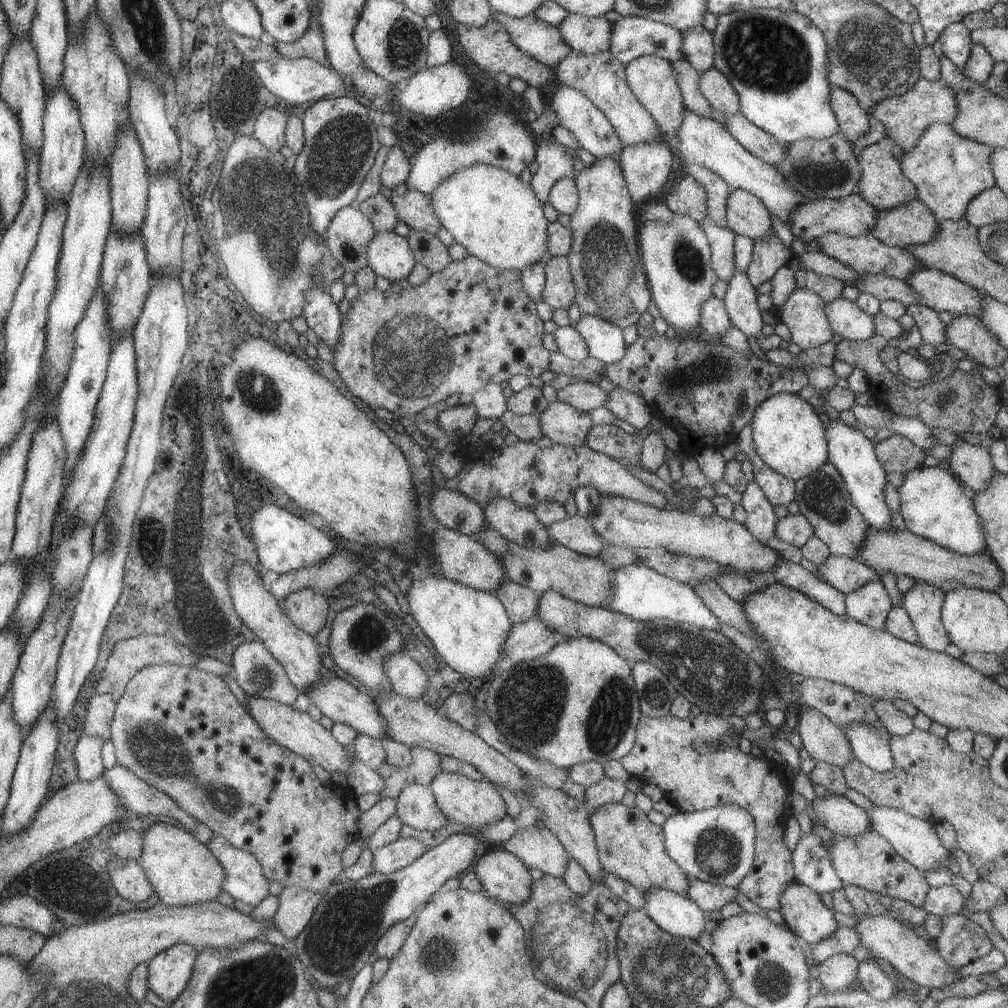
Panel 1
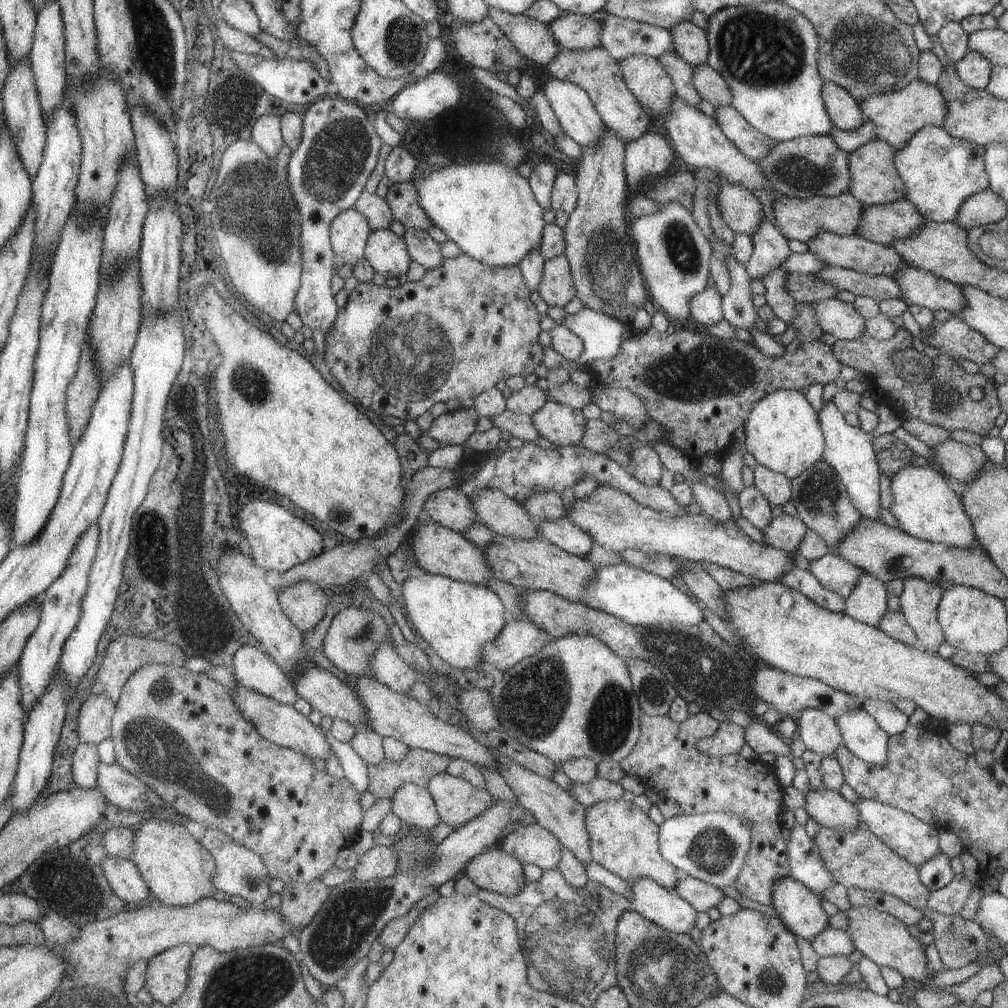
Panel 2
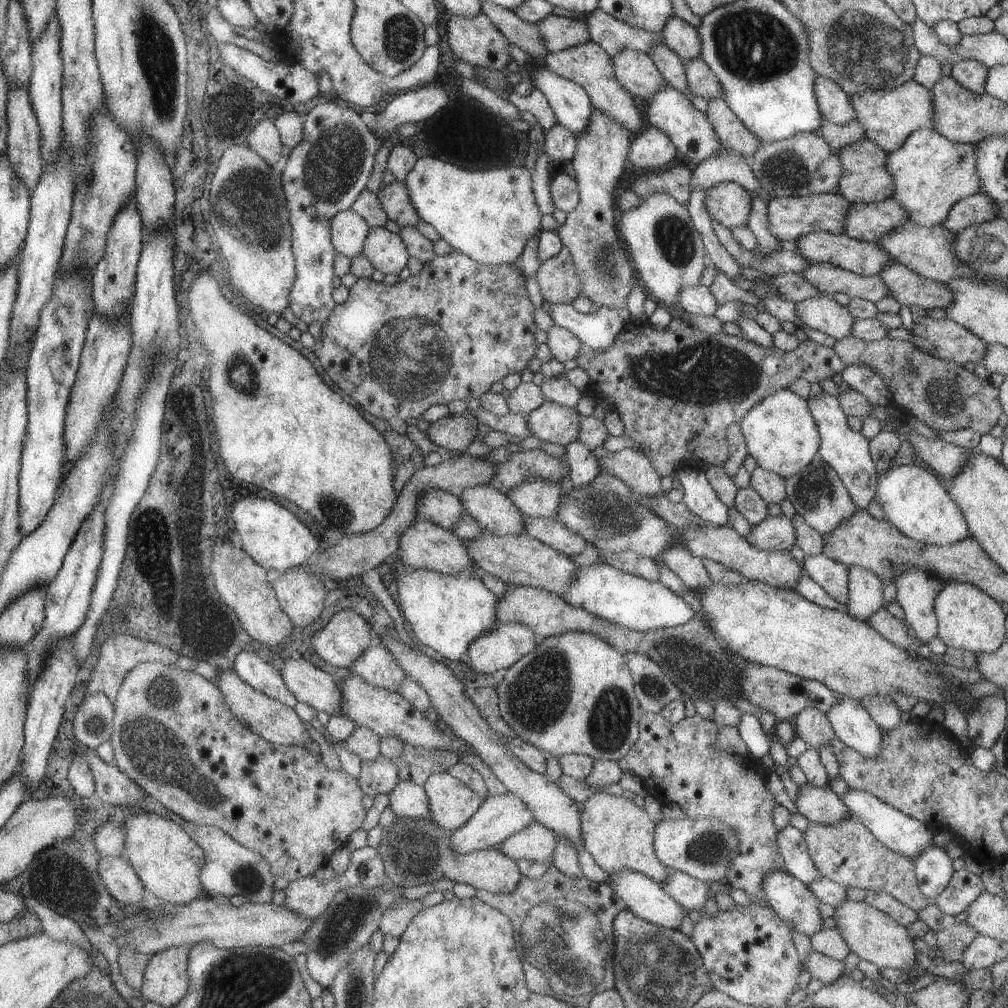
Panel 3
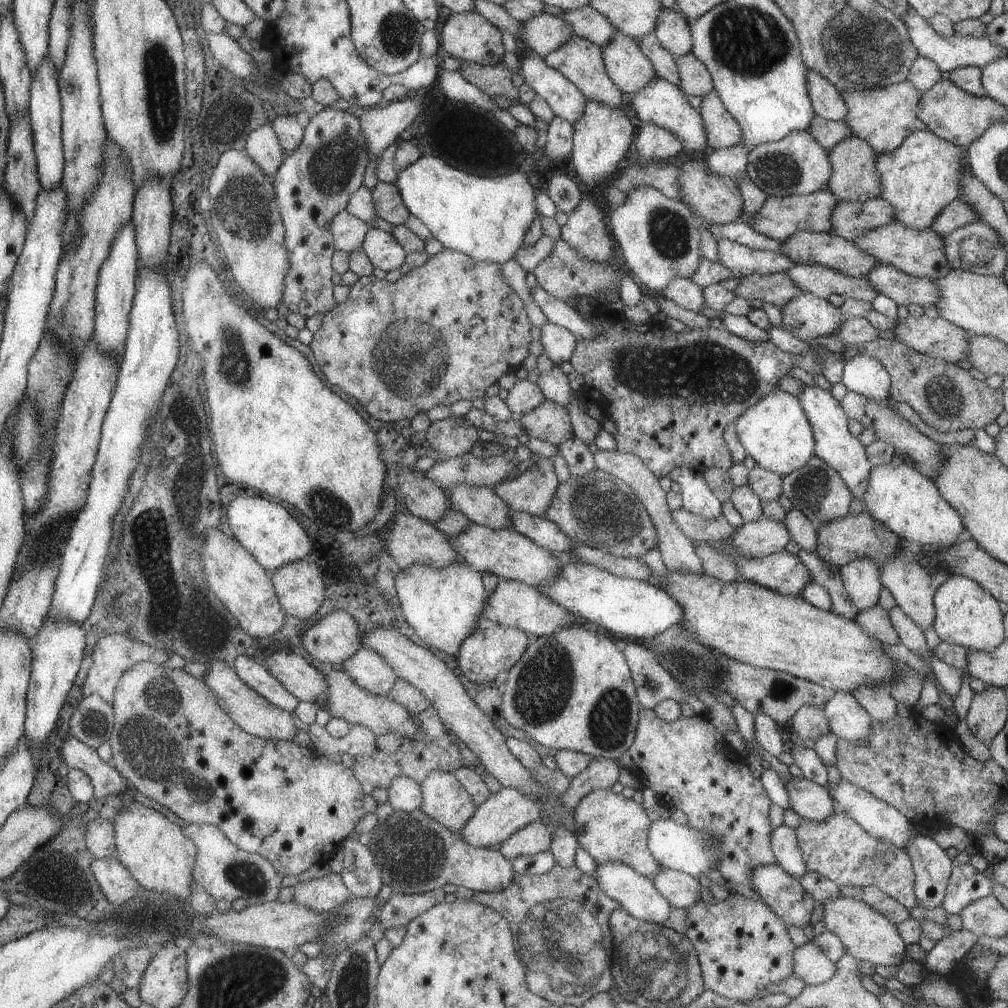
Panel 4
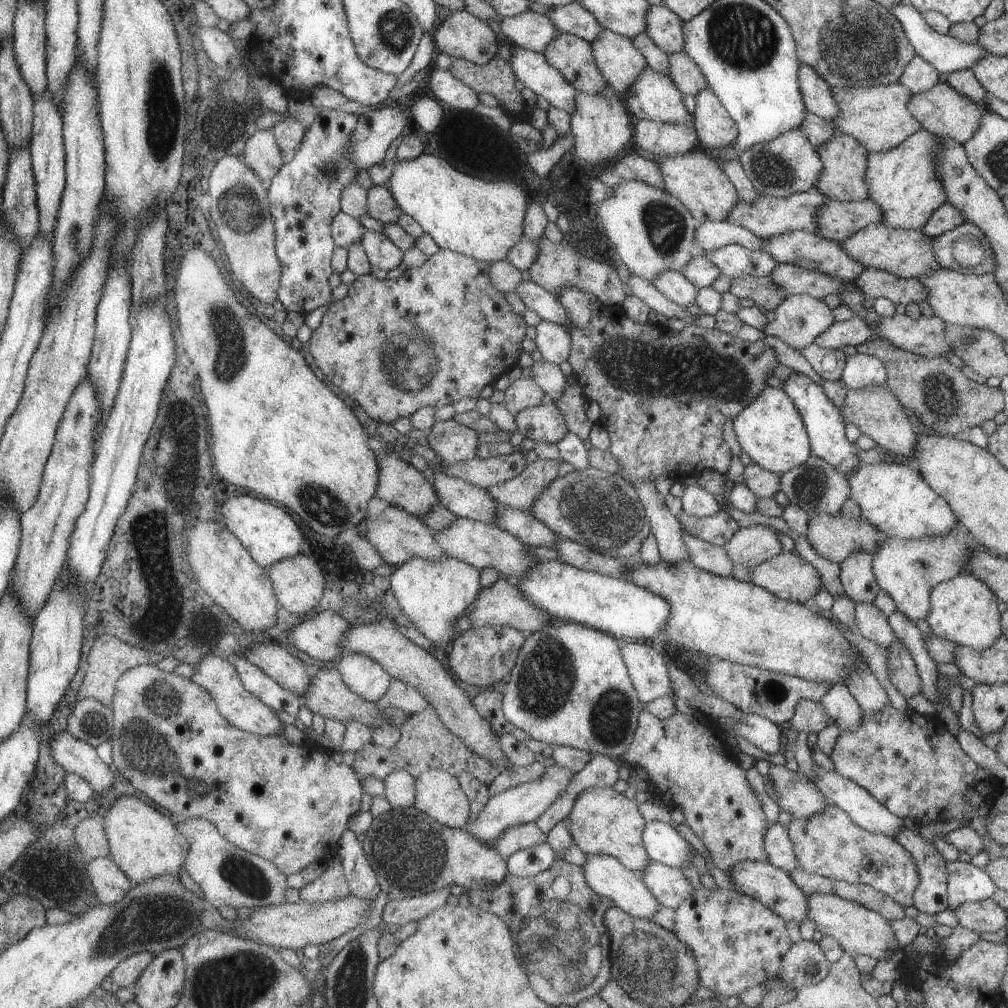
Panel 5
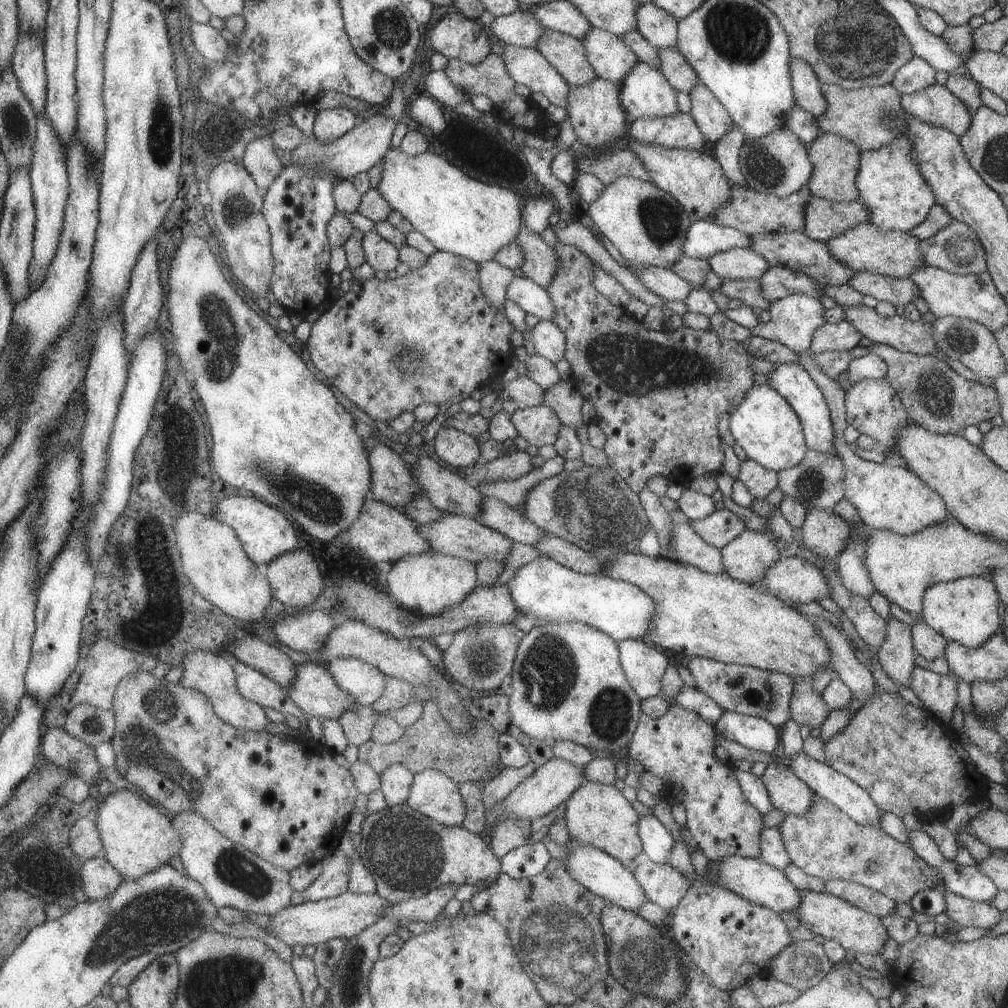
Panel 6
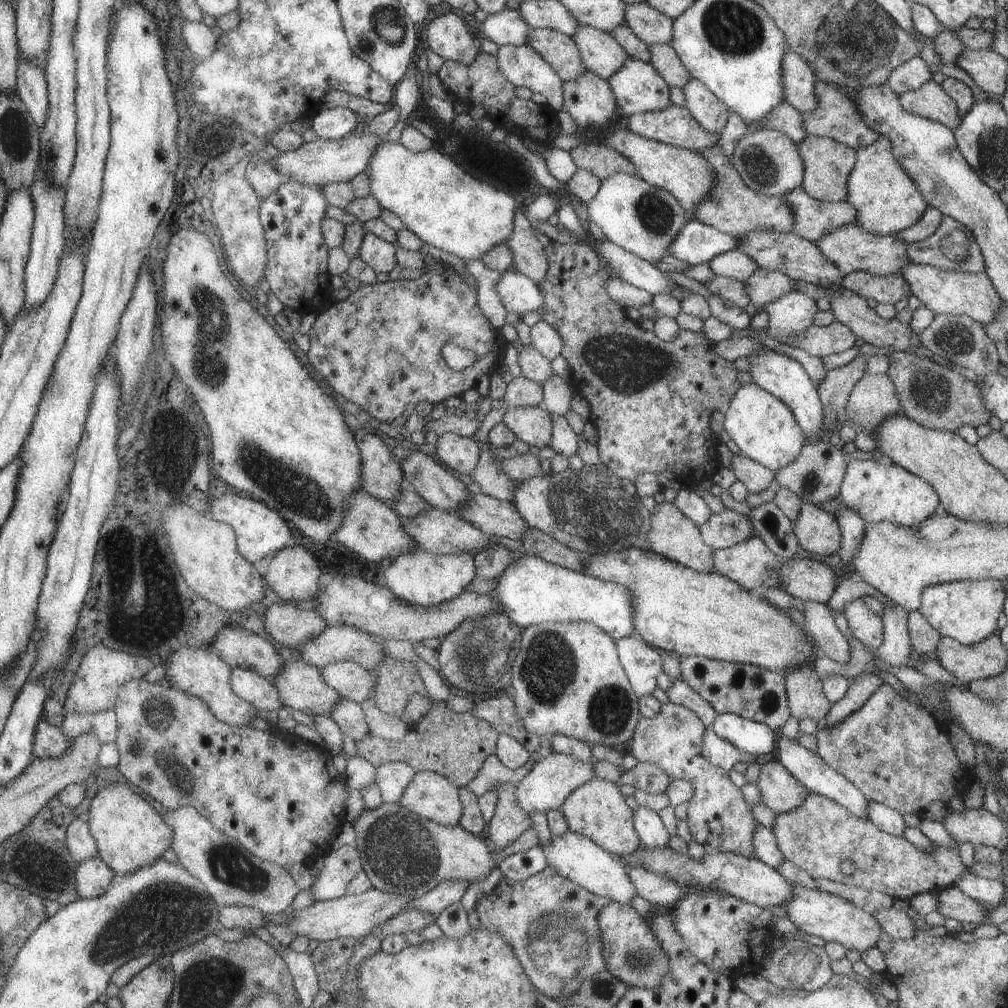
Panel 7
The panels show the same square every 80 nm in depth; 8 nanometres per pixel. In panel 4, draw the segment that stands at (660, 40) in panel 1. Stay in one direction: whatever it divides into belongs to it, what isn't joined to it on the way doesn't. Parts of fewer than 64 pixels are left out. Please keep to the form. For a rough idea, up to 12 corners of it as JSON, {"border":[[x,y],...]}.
{"border":[[591,5],[559,18],[572,34],[603,46],[615,33]]}

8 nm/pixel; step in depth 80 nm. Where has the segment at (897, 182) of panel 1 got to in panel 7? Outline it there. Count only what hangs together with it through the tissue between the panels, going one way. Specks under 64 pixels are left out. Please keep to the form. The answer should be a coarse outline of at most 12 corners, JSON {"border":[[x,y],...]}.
{"border":[[807,135],[796,147],[800,187],[843,201],[856,149]]}

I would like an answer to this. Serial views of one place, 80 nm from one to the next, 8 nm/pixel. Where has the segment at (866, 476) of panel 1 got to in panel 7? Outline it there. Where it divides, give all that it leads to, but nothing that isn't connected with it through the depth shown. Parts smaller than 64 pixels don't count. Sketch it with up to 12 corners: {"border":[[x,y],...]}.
{"border":[[746,357],[750,382],[792,412],[805,442],[823,440],[821,403],[799,362]]}

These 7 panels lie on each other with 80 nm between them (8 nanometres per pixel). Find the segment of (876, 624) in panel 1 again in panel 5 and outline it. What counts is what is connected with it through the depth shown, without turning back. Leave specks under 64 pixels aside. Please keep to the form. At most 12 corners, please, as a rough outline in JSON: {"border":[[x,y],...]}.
{"border":[[869,553],[838,562],[844,594],[871,603],[880,591]]}

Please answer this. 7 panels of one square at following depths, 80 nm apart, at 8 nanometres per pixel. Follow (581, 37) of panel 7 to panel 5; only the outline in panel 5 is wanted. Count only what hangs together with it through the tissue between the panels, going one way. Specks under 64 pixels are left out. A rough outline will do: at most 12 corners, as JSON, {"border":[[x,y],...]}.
{"border":[[602,29],[590,42],[601,76],[620,98],[642,68],[631,39]]}

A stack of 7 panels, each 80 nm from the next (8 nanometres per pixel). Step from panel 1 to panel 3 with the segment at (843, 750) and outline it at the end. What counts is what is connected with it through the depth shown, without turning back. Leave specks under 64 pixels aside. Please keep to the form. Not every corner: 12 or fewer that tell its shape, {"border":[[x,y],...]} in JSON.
{"border":[[804,708],[790,721],[794,734],[817,750],[835,738],[825,716]]}

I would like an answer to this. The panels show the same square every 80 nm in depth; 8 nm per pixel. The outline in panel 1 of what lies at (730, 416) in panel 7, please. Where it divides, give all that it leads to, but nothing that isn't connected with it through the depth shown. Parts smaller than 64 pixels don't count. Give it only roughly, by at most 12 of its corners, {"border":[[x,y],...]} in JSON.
{"border":[[797,393],[759,403],[754,453],[789,480],[827,461],[815,409]]}

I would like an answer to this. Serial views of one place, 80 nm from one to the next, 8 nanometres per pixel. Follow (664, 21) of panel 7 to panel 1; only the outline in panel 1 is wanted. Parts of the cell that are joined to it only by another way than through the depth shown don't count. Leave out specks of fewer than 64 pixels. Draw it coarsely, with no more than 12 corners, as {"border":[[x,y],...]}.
{"border":[[681,31],[681,54],[699,73],[713,62],[711,32]]}

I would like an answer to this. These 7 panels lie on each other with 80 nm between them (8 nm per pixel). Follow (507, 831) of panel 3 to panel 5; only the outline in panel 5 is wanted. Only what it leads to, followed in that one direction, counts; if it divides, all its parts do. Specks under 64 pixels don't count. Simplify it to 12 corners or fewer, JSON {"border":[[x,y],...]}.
{"border":[[553,763],[539,778],[489,797],[464,829],[483,844],[539,818],[572,772]]}

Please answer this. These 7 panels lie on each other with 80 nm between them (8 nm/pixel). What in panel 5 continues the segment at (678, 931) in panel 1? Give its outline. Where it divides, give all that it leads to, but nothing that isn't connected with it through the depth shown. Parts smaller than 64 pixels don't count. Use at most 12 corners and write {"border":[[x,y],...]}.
{"border":[[585,855],[588,887],[636,919],[659,902],[615,857]]}

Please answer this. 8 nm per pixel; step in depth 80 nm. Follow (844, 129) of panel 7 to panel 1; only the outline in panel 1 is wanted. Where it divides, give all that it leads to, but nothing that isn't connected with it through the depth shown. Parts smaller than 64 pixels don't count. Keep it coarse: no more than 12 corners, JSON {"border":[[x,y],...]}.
{"border":[[919,77],[870,106],[869,118],[907,152],[932,123],[949,125],[955,97]]}

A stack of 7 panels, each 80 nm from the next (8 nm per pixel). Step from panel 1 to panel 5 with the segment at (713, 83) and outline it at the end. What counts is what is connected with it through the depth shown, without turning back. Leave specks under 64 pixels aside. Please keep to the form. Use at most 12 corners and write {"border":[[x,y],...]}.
{"border":[[683,51],[668,54],[667,76],[681,94],[708,86]]}

